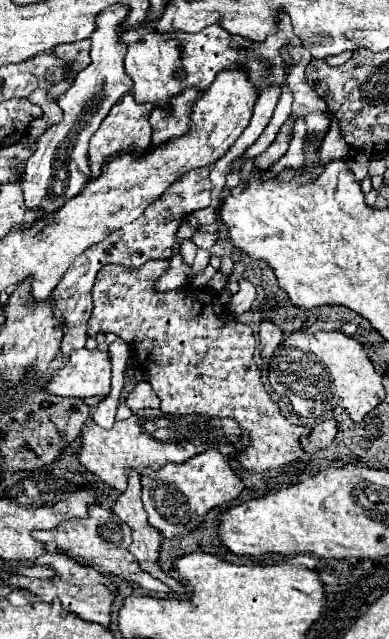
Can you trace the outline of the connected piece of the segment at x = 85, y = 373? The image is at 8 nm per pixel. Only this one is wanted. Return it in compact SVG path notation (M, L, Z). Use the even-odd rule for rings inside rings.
M76 349L58 375L46 385L46 391L62 397L106 397L110 393L110 353L100 349Z

